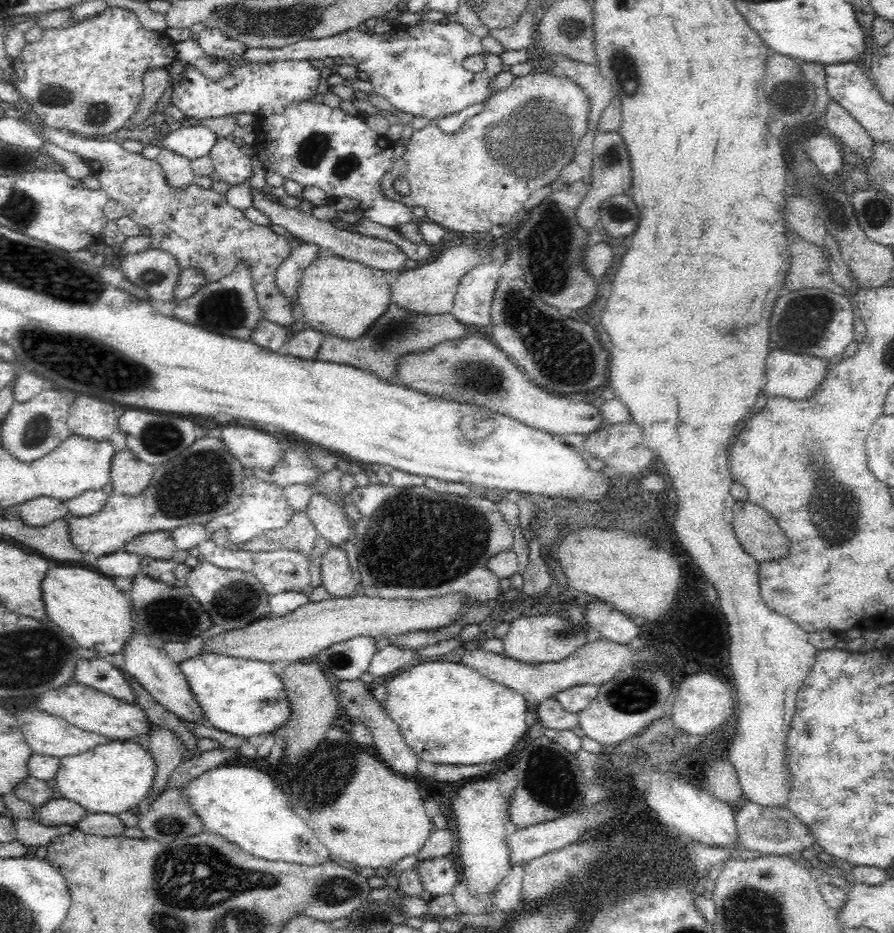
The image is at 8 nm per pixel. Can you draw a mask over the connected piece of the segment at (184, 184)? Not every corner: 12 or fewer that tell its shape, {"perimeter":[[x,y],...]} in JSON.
{"perimeter":[[162,150],[157,163],[171,190],[186,190],[196,175],[191,162]]}

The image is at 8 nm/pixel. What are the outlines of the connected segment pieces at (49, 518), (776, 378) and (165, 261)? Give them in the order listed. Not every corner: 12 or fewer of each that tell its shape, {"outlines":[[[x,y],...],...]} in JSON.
{"outlines":[[[38,497],[17,506],[26,526],[42,527],[64,519],[65,501]],[[774,349],[765,365],[767,398],[812,398],[830,365]],[[150,248],[120,268],[150,298],[174,300],[181,268],[169,252]]]}

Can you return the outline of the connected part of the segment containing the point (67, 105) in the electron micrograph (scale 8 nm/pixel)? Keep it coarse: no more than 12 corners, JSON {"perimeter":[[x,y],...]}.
{"perimeter":[[108,7],[45,30],[13,59],[46,127],[130,125],[165,32]]}

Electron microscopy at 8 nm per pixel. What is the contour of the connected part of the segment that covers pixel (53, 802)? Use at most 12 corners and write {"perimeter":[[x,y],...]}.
{"perimeter":[[60,797],[35,807],[44,826],[74,825],[86,813]]}

